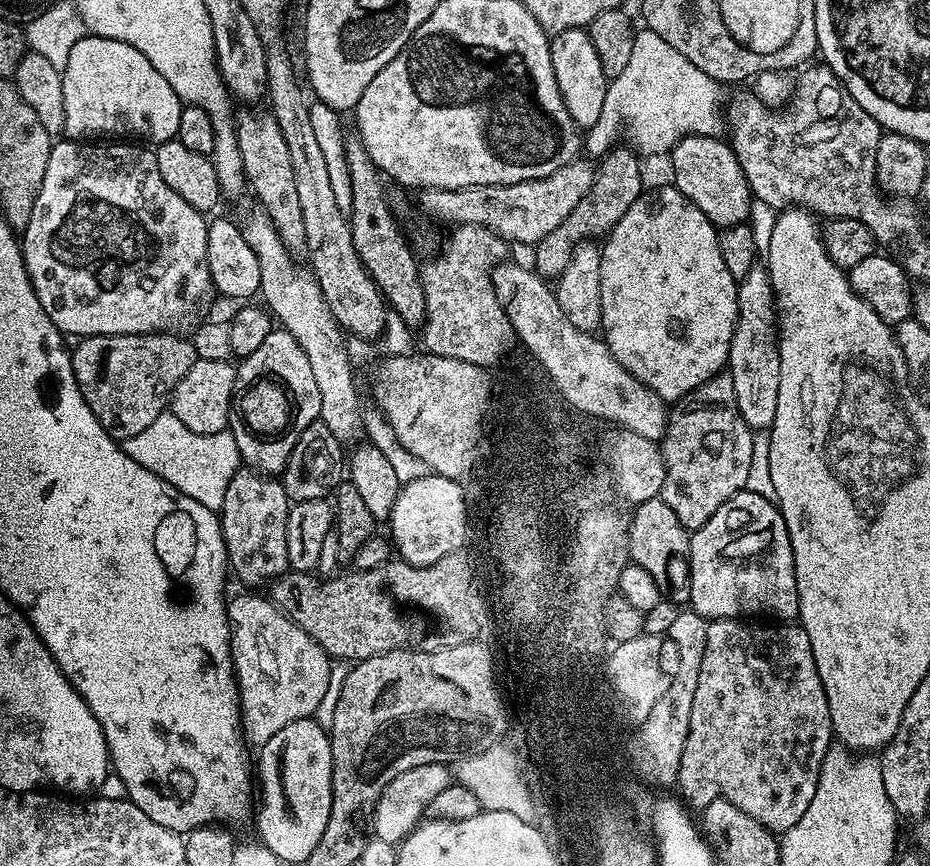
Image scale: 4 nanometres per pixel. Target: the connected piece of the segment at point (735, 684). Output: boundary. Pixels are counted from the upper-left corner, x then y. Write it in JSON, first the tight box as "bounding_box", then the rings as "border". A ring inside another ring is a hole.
{"bounding_box":[679,618,834,834],"border":[[[740,618],[714,620],[706,630],[706,648],[702,654],[702,666],[698,674],[698,690],[694,690],[694,710],[690,710],[690,730],[686,734],[686,746],[682,750],[680,763],[679,795],[683,803],[692,810],[703,810],[715,800],[729,800],[738,806],[754,822],[769,828],[774,834],[782,834],[802,819],[802,814],[814,802],[814,790],[818,790],[818,774],[822,770],[822,758],[826,758],[829,748],[834,744],[830,706],[826,702],[826,690],[822,690],[822,678],[818,678],[818,666],[814,666],[814,654],[806,630],[796,622],[772,622],[769,628],[760,624],[743,624]]]}

